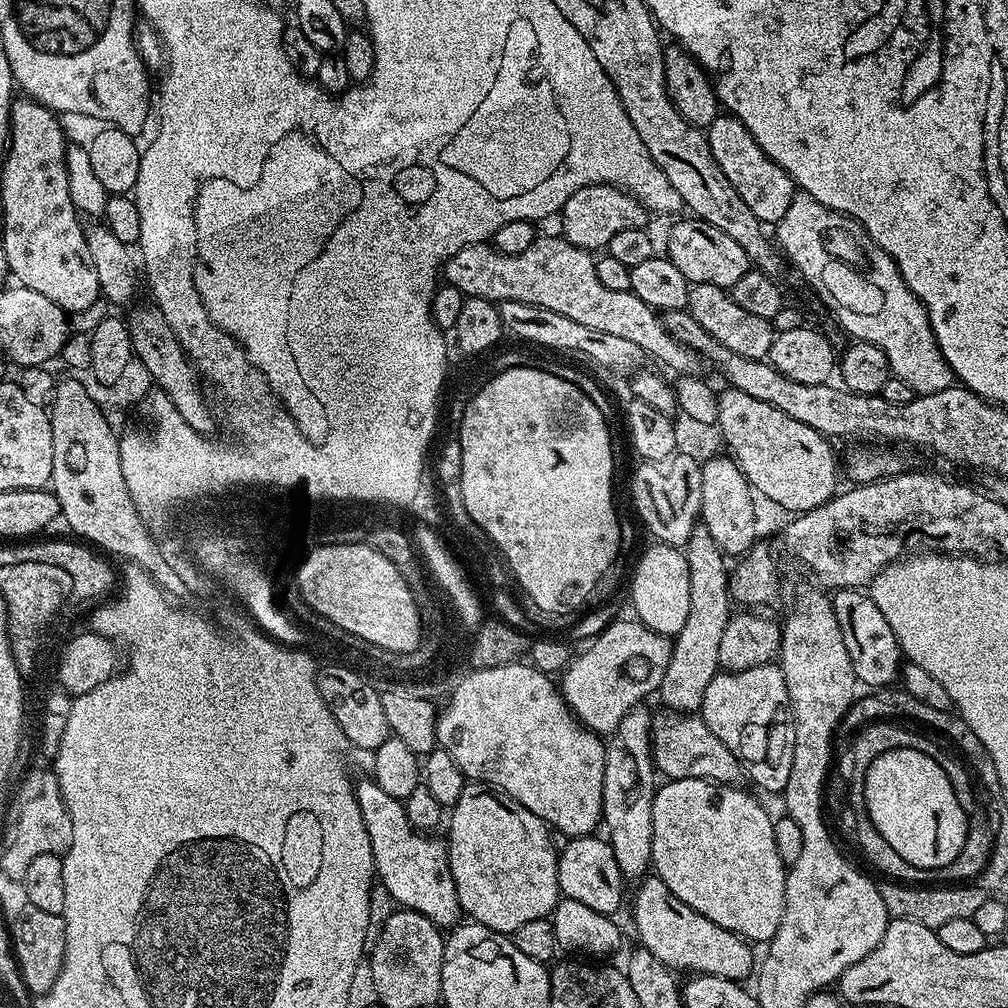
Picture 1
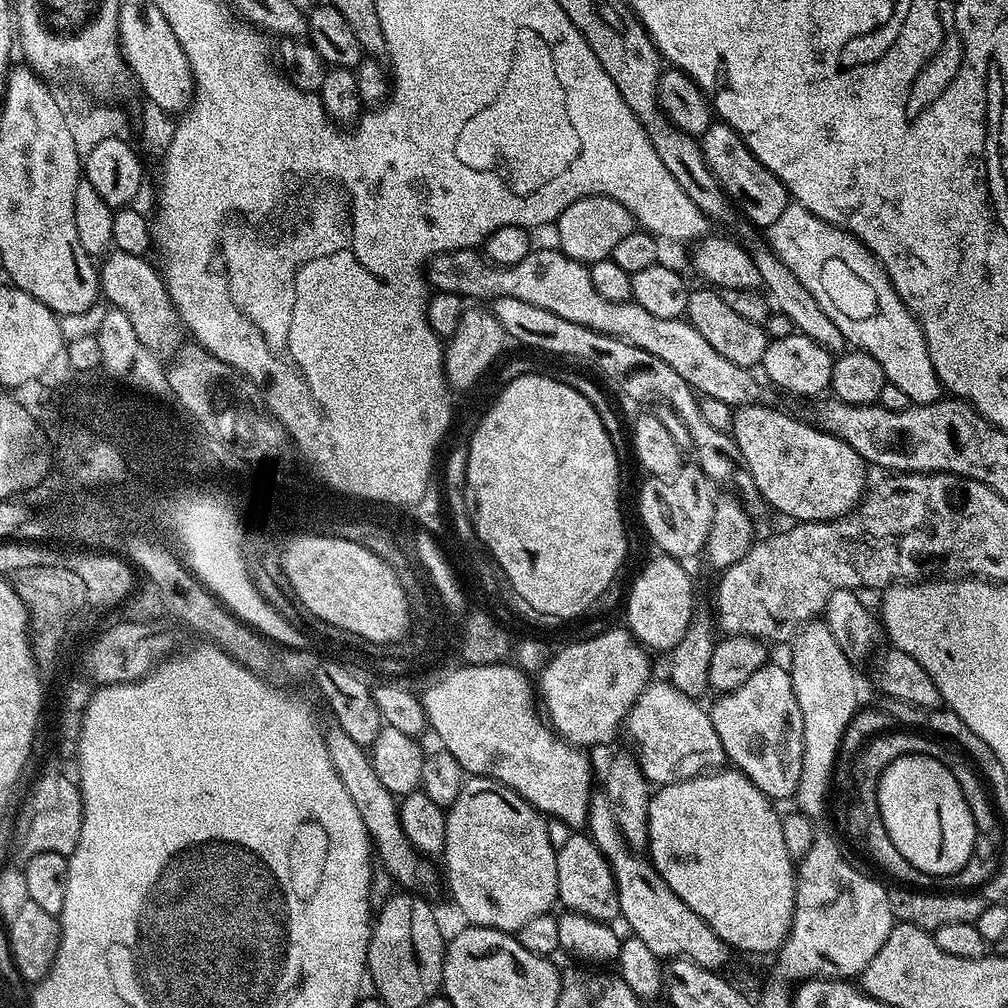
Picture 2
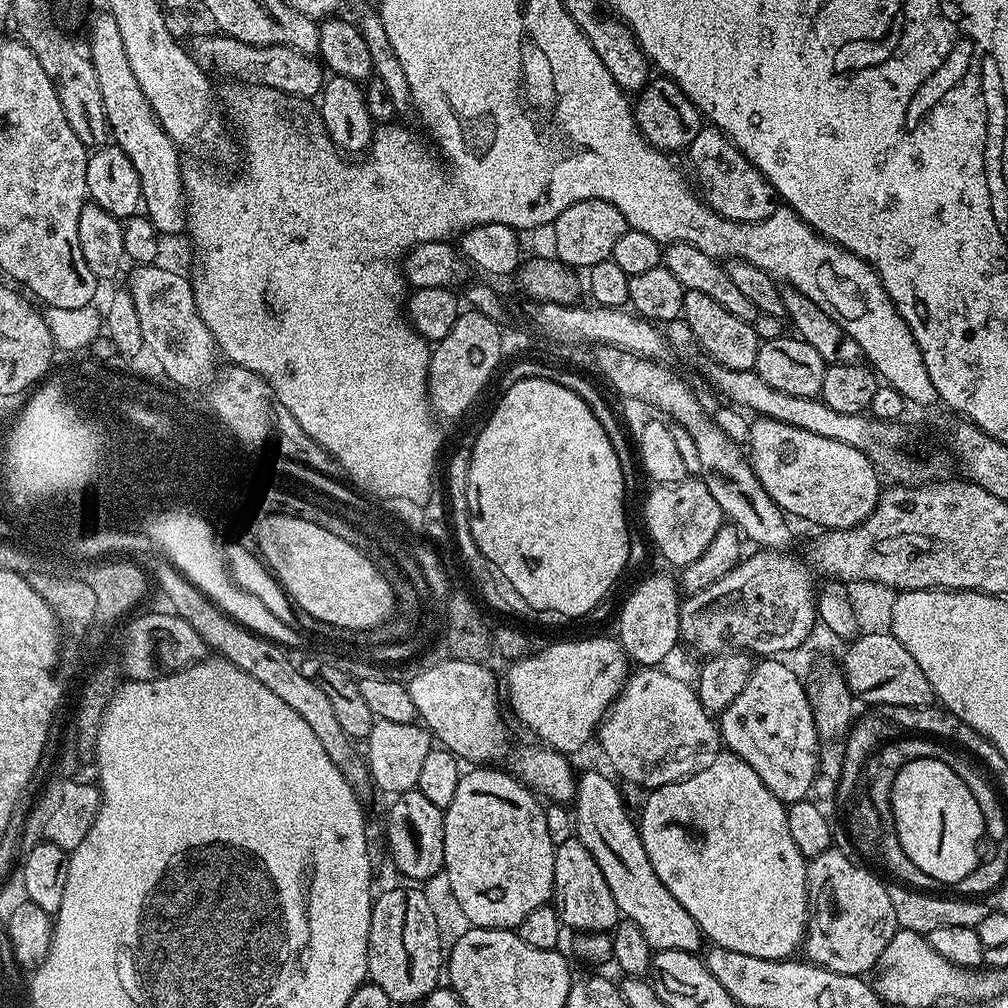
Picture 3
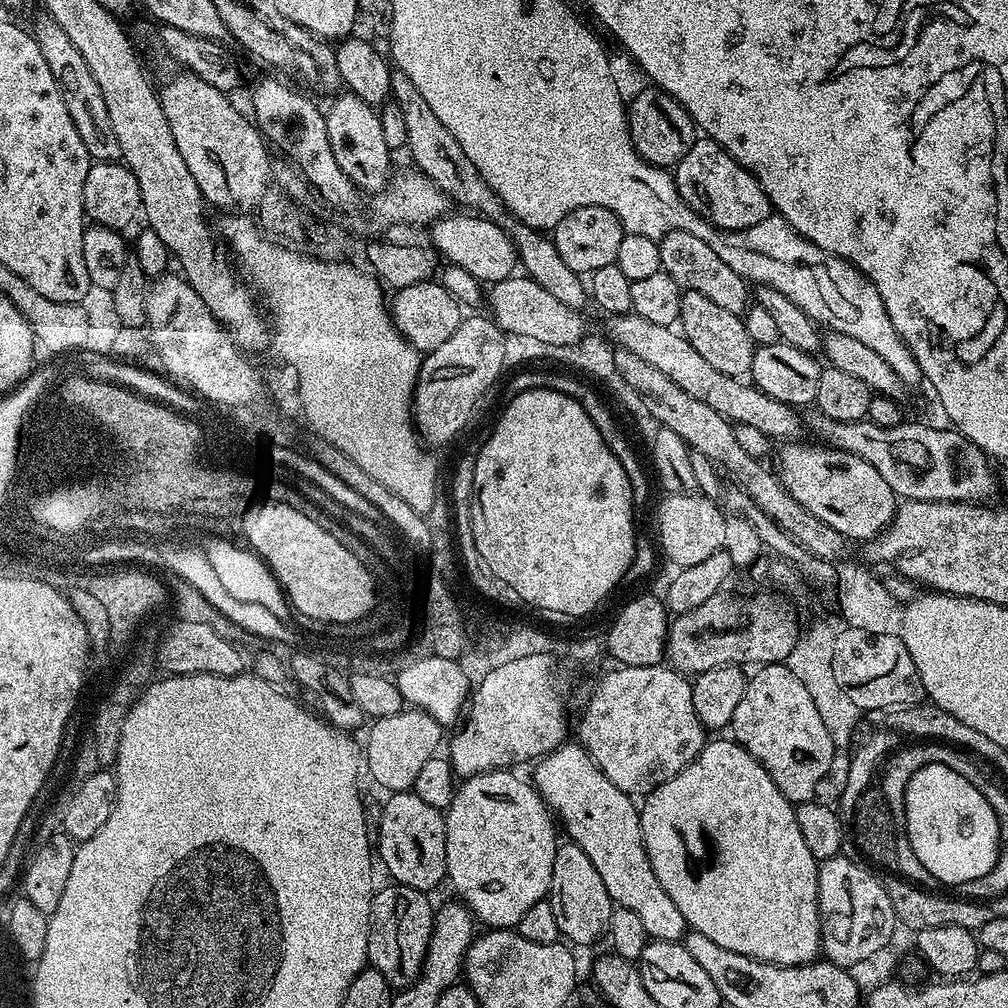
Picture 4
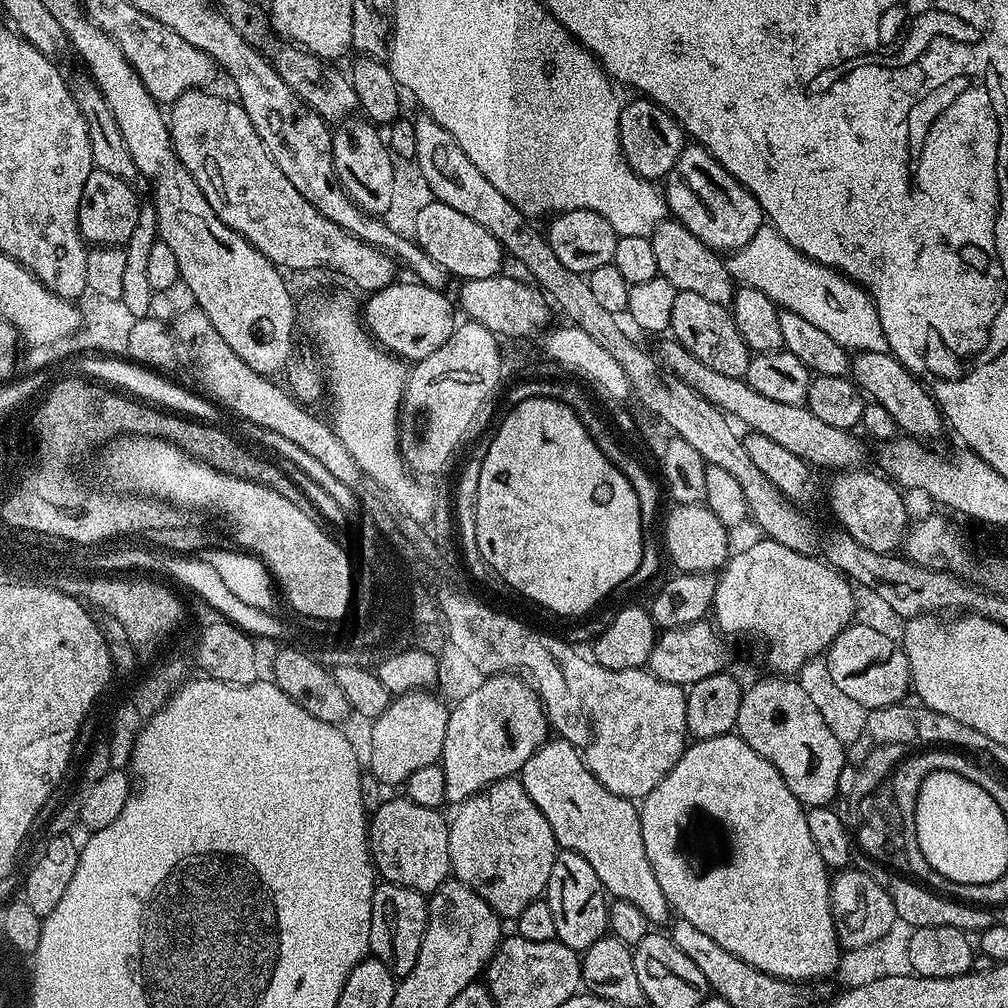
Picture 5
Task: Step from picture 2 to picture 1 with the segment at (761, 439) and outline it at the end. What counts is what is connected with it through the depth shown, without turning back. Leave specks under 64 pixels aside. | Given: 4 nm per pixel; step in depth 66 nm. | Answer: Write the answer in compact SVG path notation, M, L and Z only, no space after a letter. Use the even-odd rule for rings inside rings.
M731 386L725 389L725 392L721 391L718 396L718 418L715 424L720 428L723 447L729 448L727 451L731 459L736 461L748 483L759 495L761 492L770 503L792 512L788 514L809 512L837 495L838 452L836 456L835 450L832 449L833 441L829 437L806 426L806 422L798 422L798 418L790 418L790 414L782 414L782 410L770 406L770 402L758 402L758 398L750 398L750 394Z

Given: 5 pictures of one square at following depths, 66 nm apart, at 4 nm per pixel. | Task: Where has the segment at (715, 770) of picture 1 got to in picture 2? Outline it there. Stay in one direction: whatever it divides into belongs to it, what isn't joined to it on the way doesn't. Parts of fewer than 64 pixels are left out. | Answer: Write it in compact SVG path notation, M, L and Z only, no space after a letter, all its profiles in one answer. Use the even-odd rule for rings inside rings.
M650 682L644 688L644 693L634 702L634 706L628 712L626 732L632 739L634 755L640 761L642 774L647 778L649 785L663 786L689 780L695 776L705 775L721 767L725 763L722 742L719 741L718 733L714 730L714 723L709 716L709 709L700 705L699 699L682 694L682 690L675 688L671 682L656 684Z

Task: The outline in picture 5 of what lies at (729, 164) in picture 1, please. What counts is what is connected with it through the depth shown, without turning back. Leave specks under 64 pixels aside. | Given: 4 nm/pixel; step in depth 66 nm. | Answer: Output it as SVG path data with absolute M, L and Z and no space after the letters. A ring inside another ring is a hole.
M700 144L685 145L675 166L664 178L666 203L669 213L680 221L690 234L694 234L708 248L721 254L737 252L760 228L765 227L764 205L758 203L754 194L742 186L728 170Z

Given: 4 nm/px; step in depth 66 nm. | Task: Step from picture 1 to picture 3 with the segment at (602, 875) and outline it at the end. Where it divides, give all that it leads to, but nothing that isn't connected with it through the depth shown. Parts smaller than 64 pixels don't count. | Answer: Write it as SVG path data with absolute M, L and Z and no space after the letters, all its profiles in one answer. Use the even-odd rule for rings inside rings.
M569 836L557 843L552 904L559 914L561 923L567 929L570 927L571 931L577 933L603 932L606 934L613 931L620 921L617 903L610 893L610 888L606 886L601 868L575 836Z

